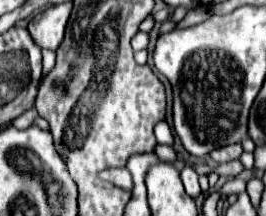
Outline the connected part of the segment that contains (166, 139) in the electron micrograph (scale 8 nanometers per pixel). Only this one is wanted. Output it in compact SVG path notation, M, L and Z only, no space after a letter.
M159 121L155 125L155 137L157 137L157 143L173 145L173 133L171 133L171 129L169 129L169 125L165 121Z

